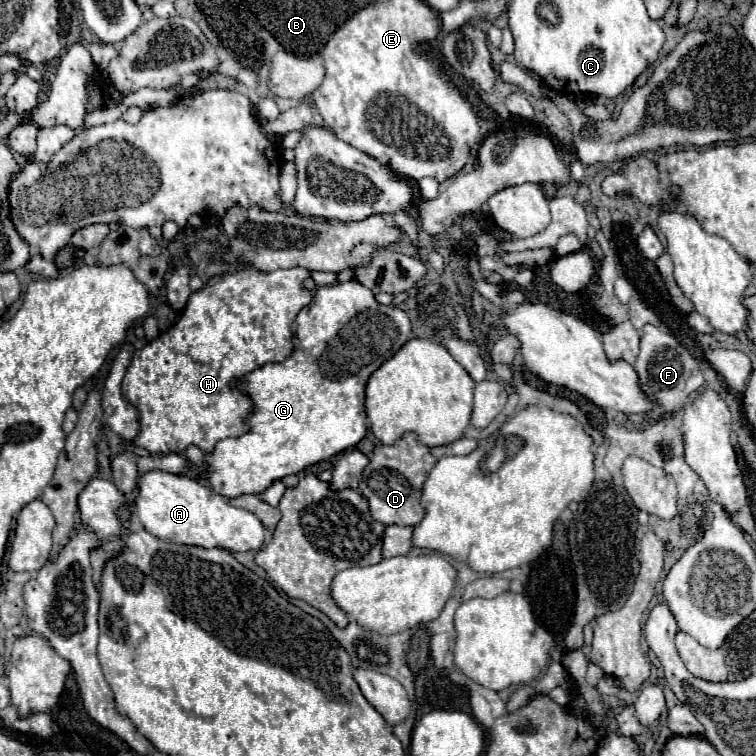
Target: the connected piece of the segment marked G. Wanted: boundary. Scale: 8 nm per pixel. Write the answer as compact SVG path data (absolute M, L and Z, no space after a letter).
M358 281L318 287L312 303L304 307L296 317L294 351L290 353L290 357L280 363L264 363L262 367L238 379L236 387L252 401L252 411L244 417L248 431L240 437L218 441L212 453L204 455L206 471L200 477L210 481L212 489L228 499L246 493L258 495L274 481L286 475L296 475L306 467L330 459L332 455L360 443L366 435L366 381L408 341L410 331L410 319L402 309L376 303L374 293Z

